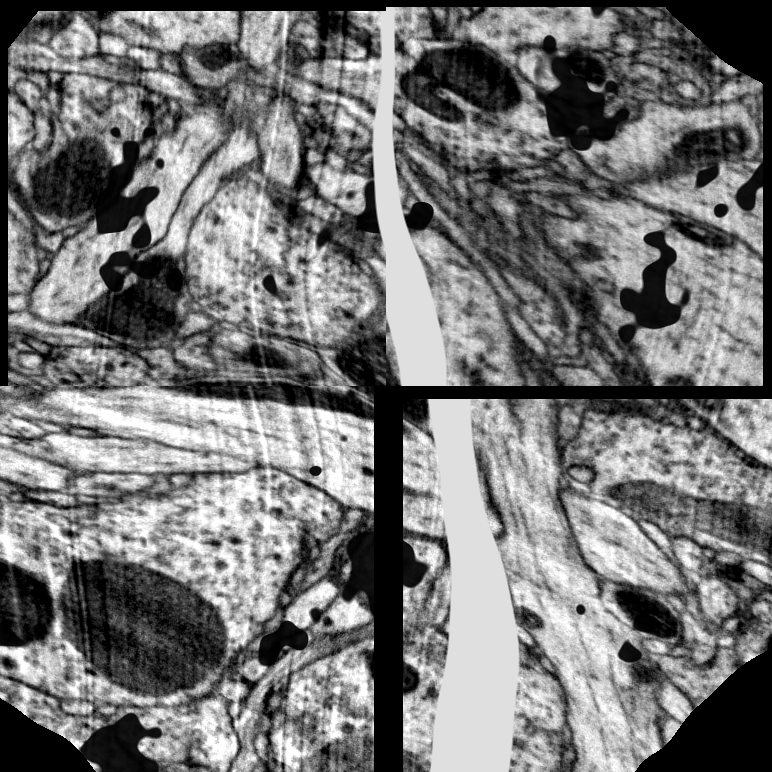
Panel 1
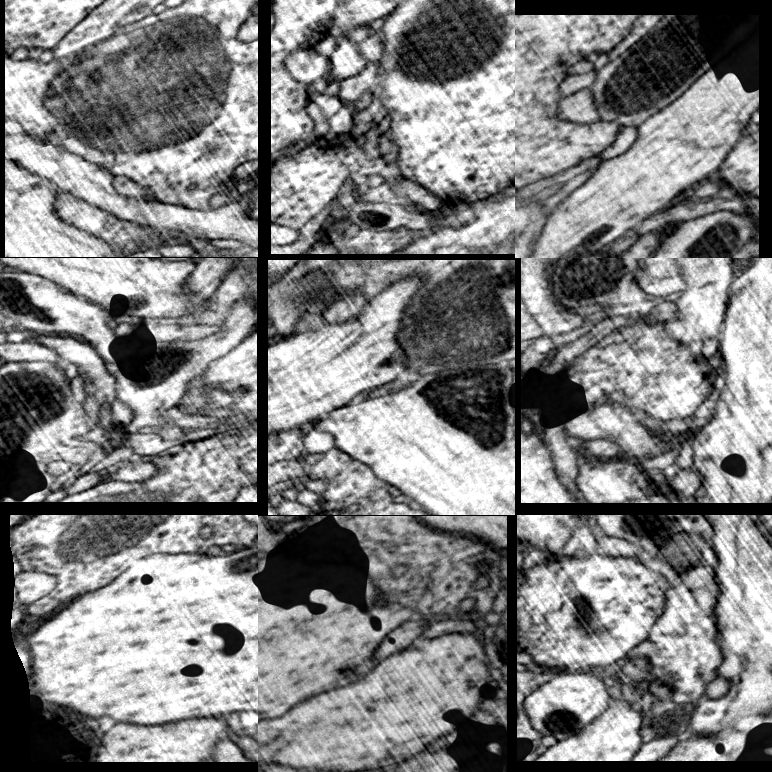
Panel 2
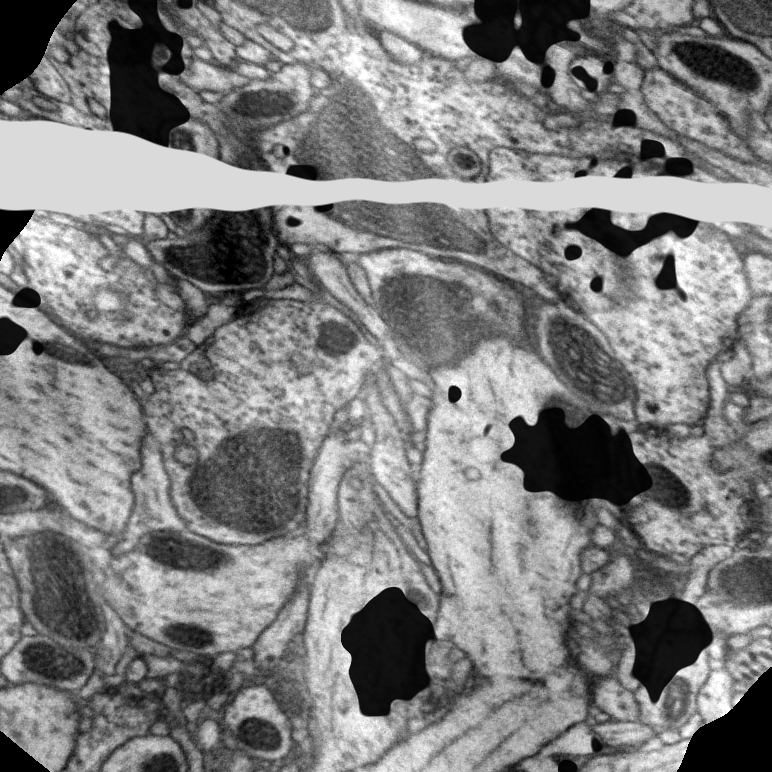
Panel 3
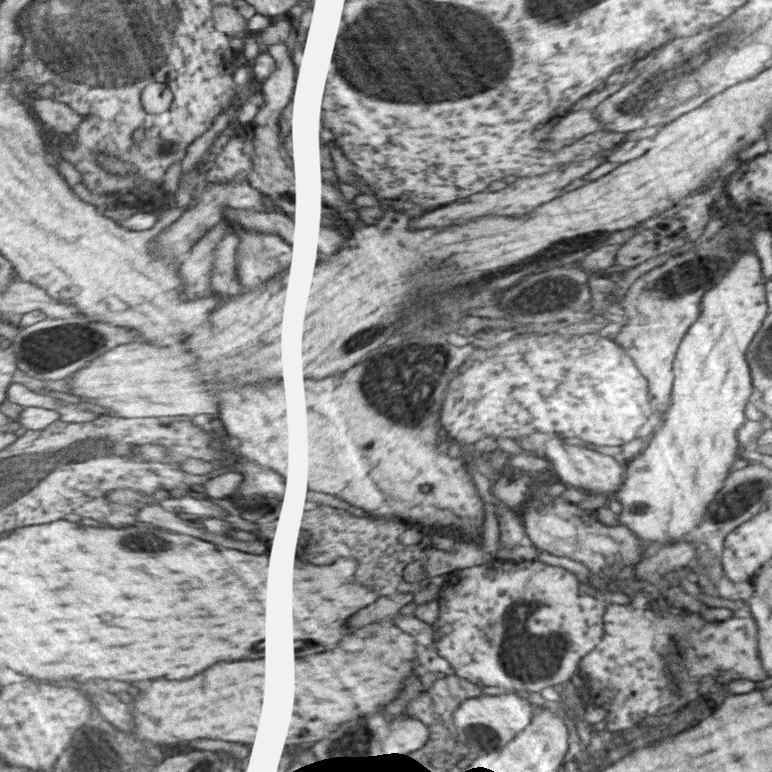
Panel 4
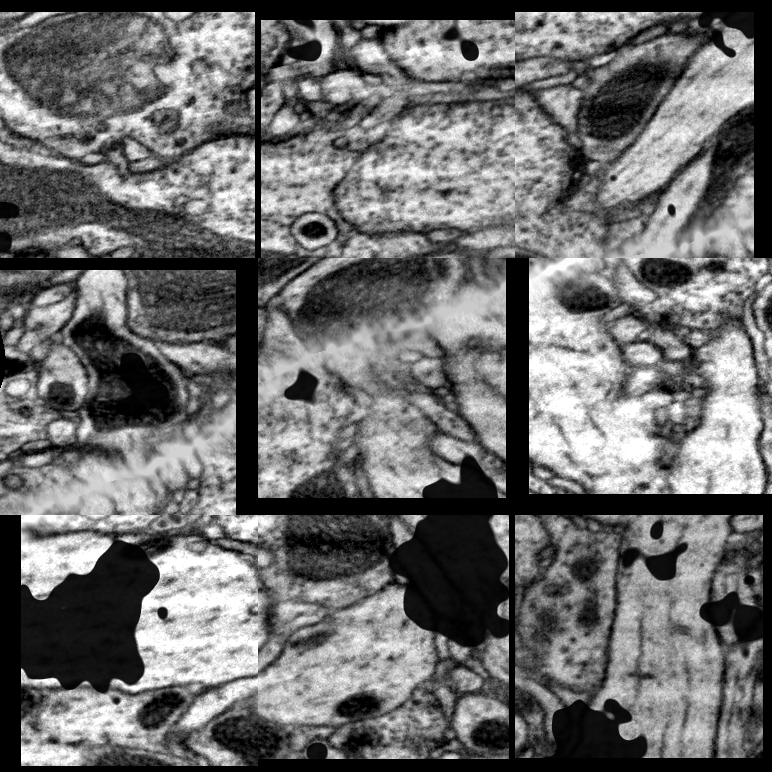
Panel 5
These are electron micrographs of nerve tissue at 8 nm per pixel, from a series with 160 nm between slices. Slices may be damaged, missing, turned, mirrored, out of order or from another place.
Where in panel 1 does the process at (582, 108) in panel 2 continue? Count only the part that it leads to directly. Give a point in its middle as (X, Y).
(101, 484)

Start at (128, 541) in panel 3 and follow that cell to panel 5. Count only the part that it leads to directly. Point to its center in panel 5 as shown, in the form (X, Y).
(288, 618)

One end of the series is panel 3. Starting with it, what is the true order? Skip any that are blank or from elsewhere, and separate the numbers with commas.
3, 5, 2, 4, 1

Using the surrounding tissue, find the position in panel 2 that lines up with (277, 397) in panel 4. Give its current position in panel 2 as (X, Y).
(353, 397)

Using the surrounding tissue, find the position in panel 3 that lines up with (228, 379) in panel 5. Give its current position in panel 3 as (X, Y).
(316, 273)

